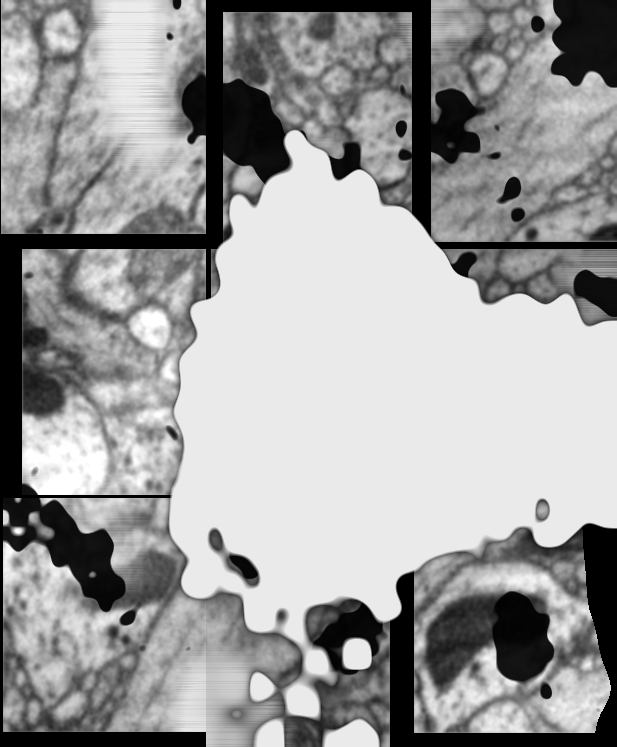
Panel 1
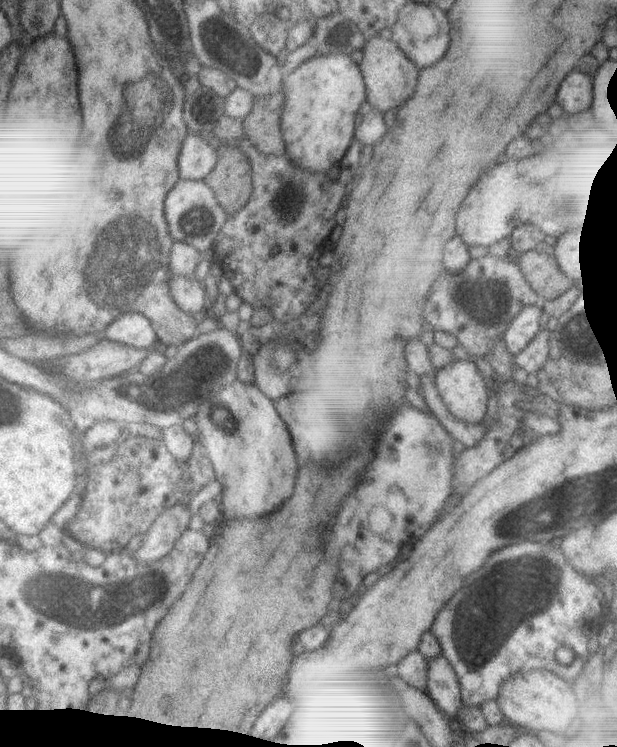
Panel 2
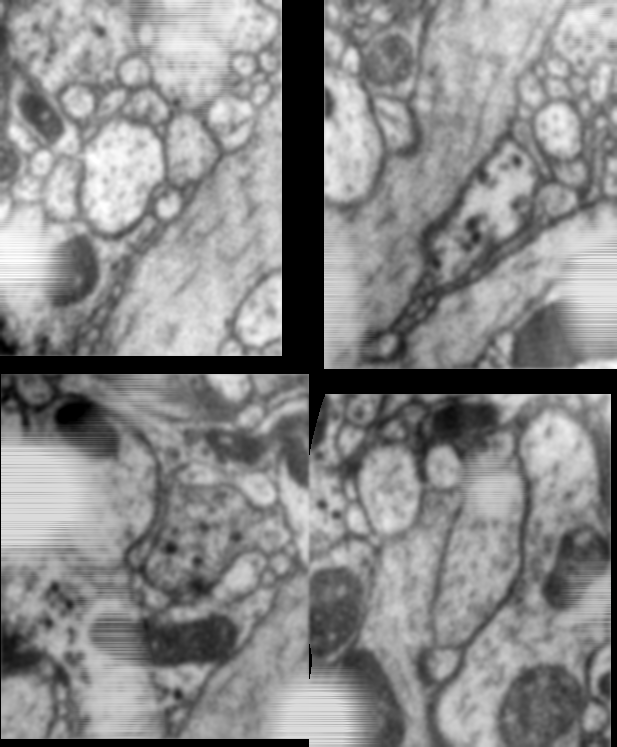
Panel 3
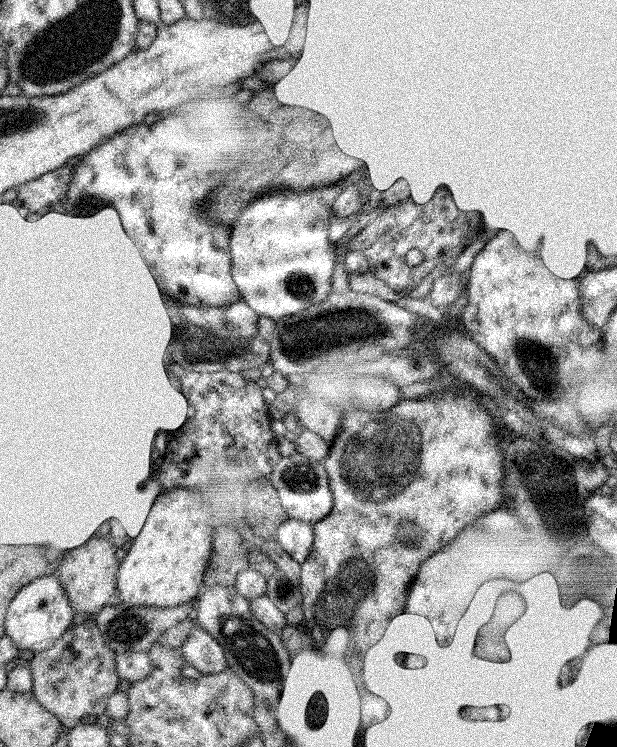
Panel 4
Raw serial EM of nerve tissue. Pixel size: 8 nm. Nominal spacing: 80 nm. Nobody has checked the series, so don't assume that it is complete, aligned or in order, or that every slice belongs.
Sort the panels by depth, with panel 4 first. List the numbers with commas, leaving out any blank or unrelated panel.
4, 2, 3, 1

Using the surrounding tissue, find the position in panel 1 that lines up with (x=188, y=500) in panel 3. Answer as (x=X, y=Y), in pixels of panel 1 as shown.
(x=128, y=443)

